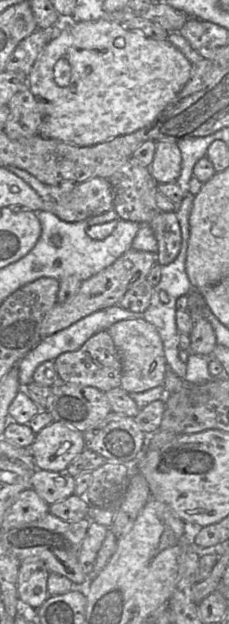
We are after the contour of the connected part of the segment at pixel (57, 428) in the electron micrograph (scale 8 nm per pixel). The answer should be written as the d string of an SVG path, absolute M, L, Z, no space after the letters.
M53 421L36 434L29 449L37 469L61 472L85 448L83 433Z

